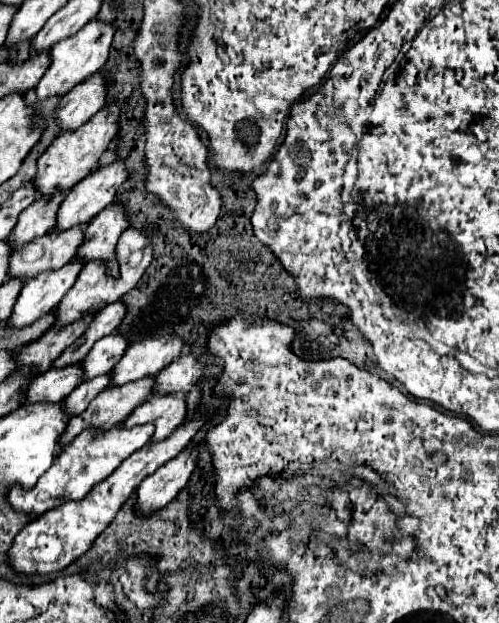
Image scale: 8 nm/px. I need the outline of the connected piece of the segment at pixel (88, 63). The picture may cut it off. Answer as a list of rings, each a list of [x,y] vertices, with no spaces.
[[[89,21],[77,35],[69,37],[69,39],[63,39],[59,43],[55,43],[51,49],[49,49],[49,67],[45,71],[45,75],[41,77],[39,85],[35,87],[35,93],[37,93],[37,99],[43,101],[47,97],[55,97],[55,95],[65,95],[69,93],[75,85],[79,85],[81,81],[85,81],[89,75],[97,73],[107,57],[109,57],[109,47],[111,47],[111,41],[113,41],[113,35],[115,35],[115,29],[111,23],[101,23],[101,21]]]

